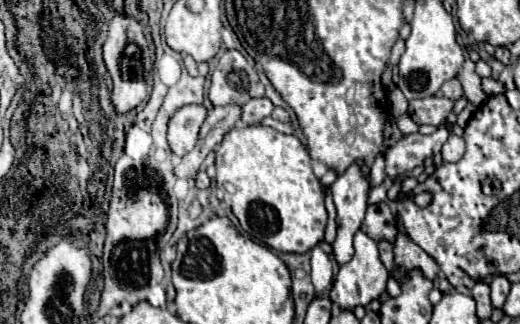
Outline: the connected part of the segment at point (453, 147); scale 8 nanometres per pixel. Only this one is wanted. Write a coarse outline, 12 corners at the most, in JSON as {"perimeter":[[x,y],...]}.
{"perimeter":[[456,134],[442,146],[444,162],[456,162],[464,154],[464,140]]}

